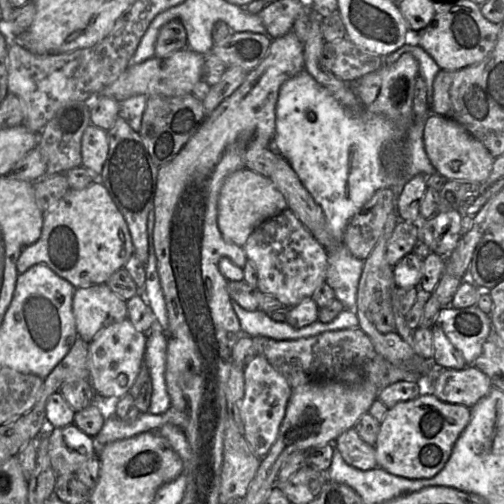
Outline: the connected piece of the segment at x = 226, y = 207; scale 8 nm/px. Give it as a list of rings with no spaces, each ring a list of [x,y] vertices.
[[[242,168],[225,179],[217,207],[217,224],[222,236],[226,241],[243,247],[262,222],[288,209],[288,204],[270,178]]]

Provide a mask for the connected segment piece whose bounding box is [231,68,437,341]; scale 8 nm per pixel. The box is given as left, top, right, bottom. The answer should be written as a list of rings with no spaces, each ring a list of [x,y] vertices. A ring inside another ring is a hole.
[[[305,68],[282,84],[276,103],[273,147],[290,164],[301,183],[320,205],[329,231],[337,241],[335,250],[328,251],[325,282],[333,288],[335,298],[345,309],[329,323],[316,321],[296,329],[287,321],[274,321],[260,310],[247,311],[231,300],[243,334],[283,341],[359,327],[357,292],[364,261],[355,258],[343,245],[344,232],[350,219],[377,191],[403,187],[419,174],[430,176],[437,173],[425,150],[424,125],[425,120],[413,119],[408,127],[399,126],[367,109],[359,117],[350,117],[332,94],[316,82]],[[309,113],[314,113],[315,119],[309,119]]]

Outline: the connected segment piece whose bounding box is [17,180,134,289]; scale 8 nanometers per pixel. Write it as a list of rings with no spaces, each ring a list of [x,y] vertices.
[[[96,180],[84,189],[70,189],[51,210],[45,212],[41,236],[21,252],[17,270],[21,274],[36,264],[44,264],[77,289],[106,283],[113,273],[124,268],[133,254],[134,247],[127,223],[106,187]]]

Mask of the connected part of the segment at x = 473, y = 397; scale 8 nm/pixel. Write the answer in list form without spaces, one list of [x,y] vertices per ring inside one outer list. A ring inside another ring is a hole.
[[[471,365],[463,369],[442,369],[438,371],[437,375],[433,379],[431,390],[426,391],[431,392],[431,394],[433,394],[435,397],[437,397],[443,402],[465,405],[471,409],[480,399],[488,395],[492,388],[493,385],[490,378],[479,368],[474,365]]]

